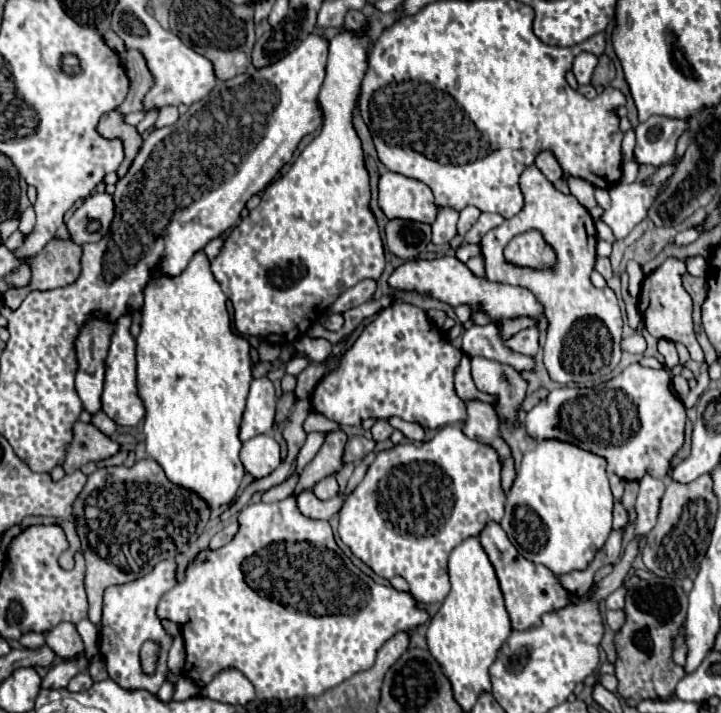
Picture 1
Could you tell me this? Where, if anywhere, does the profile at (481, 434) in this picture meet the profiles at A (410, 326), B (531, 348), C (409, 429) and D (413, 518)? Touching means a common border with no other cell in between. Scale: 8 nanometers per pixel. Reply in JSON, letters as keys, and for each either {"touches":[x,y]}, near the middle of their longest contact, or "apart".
{"A":{"touches":[464,410]},"B":"apart","C":"apart","D":{"touches":[490,446]}}

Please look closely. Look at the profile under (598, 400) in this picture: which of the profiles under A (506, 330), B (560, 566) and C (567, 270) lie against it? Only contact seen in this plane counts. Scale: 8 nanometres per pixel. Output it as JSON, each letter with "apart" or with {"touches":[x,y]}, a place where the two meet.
{"A":"apart","B":{"touches":[578,446]},"C":{"touches":[596,382]}}

